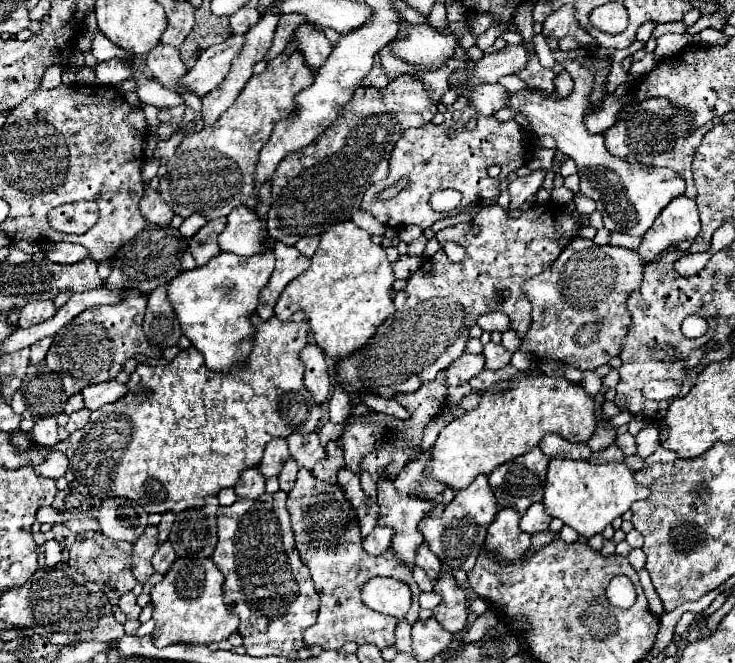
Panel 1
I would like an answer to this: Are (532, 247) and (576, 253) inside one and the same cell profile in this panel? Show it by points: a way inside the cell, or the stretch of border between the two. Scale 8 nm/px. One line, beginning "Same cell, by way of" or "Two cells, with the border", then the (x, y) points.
Two cells, with the border (560, 255), (560, 253), (562, 253), (562, 251), (567, 247), (567, 244), (571, 244), (571, 242), (578, 236)

